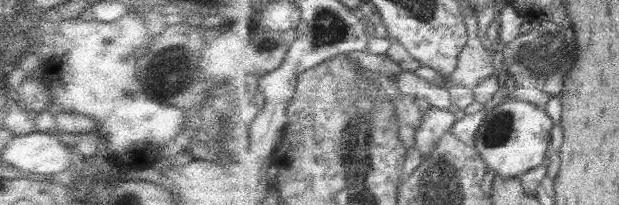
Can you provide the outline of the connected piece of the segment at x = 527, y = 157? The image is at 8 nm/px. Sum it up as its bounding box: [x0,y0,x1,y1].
[475,100,554,177]

